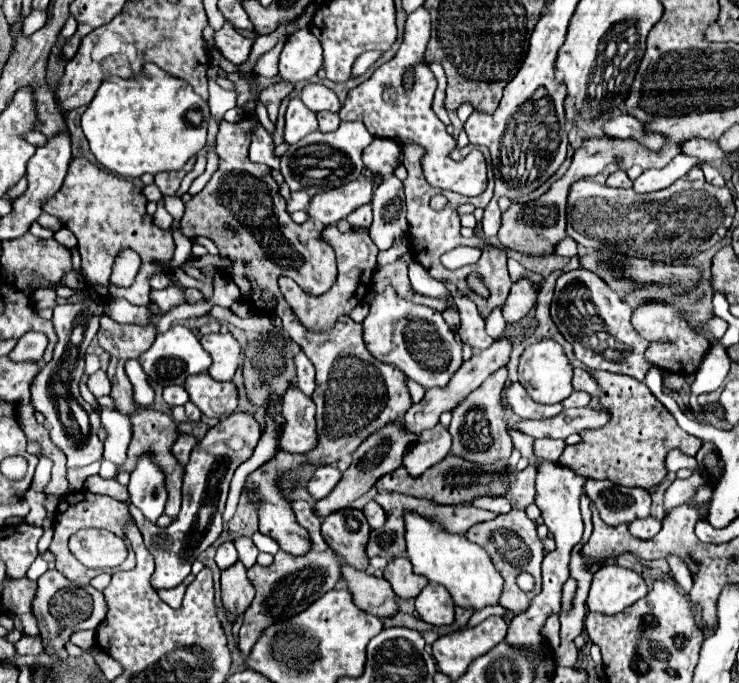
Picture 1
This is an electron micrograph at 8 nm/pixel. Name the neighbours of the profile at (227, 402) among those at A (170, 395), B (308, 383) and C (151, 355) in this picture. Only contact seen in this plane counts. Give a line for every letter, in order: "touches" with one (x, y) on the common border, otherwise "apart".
A: touches (186, 392)
B: apart
C: touches (193, 375)

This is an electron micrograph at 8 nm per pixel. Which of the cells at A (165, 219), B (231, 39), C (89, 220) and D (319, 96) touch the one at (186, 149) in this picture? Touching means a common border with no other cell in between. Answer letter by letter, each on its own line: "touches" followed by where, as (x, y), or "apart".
A: apart
B: apart
C: touches (113, 173)
D: apart

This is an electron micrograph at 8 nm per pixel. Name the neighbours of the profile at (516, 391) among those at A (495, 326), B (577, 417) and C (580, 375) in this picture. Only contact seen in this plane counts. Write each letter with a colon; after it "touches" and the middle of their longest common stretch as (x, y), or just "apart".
A: apart
B: touches (545, 417)
C: apart

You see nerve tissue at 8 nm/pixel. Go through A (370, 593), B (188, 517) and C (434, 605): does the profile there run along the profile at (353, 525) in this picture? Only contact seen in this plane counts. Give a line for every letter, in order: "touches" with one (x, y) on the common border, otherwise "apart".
A: touches (355, 567)
B: apart
C: apart

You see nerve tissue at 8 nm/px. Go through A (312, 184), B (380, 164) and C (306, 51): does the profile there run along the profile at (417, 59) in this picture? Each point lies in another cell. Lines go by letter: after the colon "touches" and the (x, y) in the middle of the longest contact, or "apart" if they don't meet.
A: touches (366, 127)
B: touches (389, 138)
C: apart

